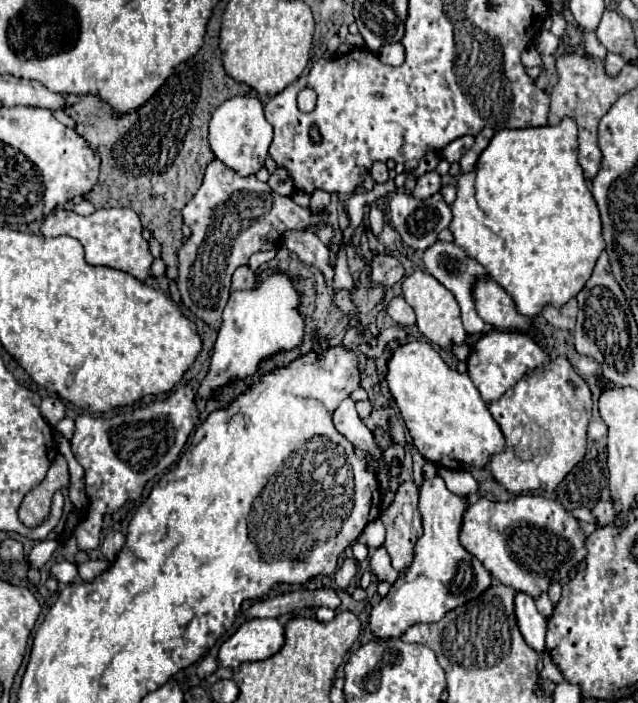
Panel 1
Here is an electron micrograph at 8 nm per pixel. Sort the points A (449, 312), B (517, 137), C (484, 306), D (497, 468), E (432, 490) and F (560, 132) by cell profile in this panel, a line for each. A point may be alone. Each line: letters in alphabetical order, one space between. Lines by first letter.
A
B F
C
D
E

